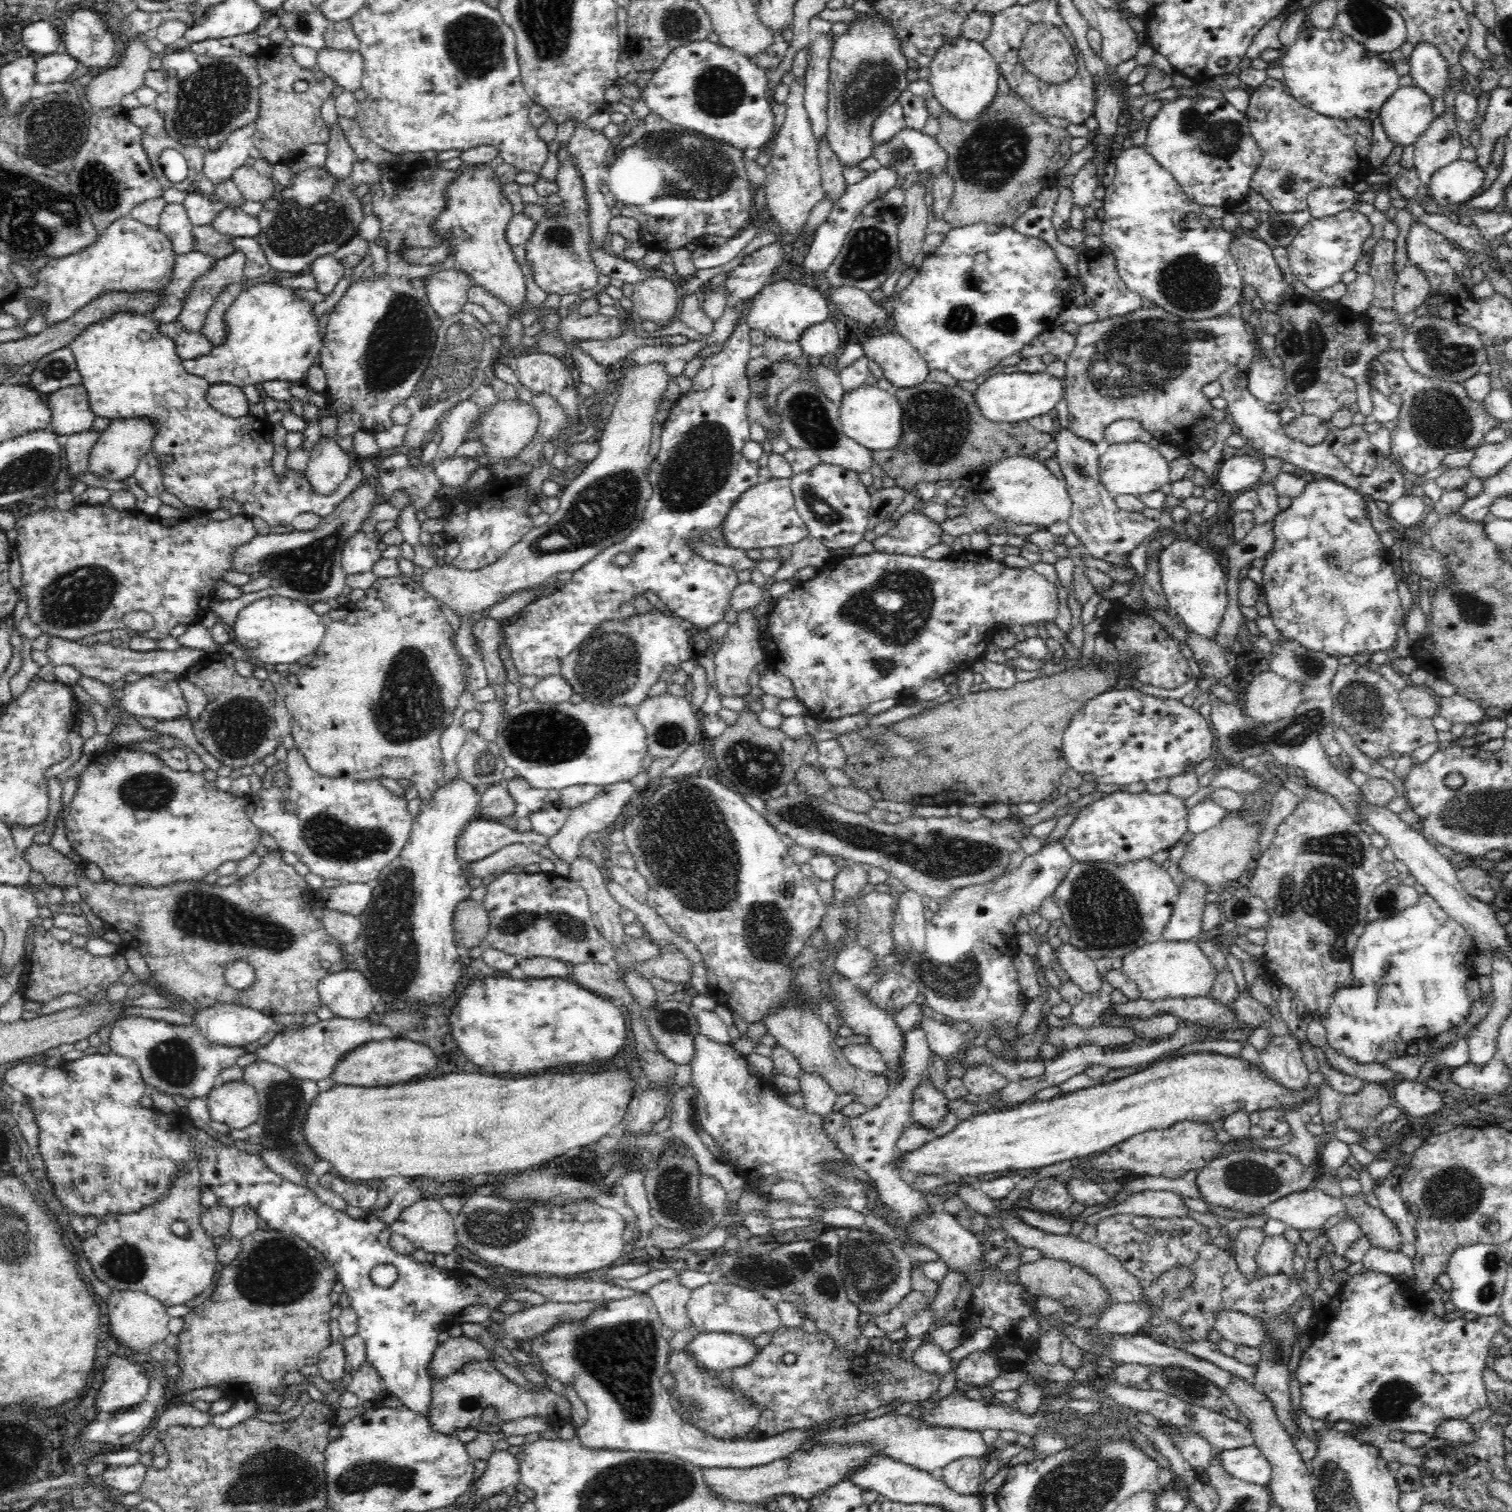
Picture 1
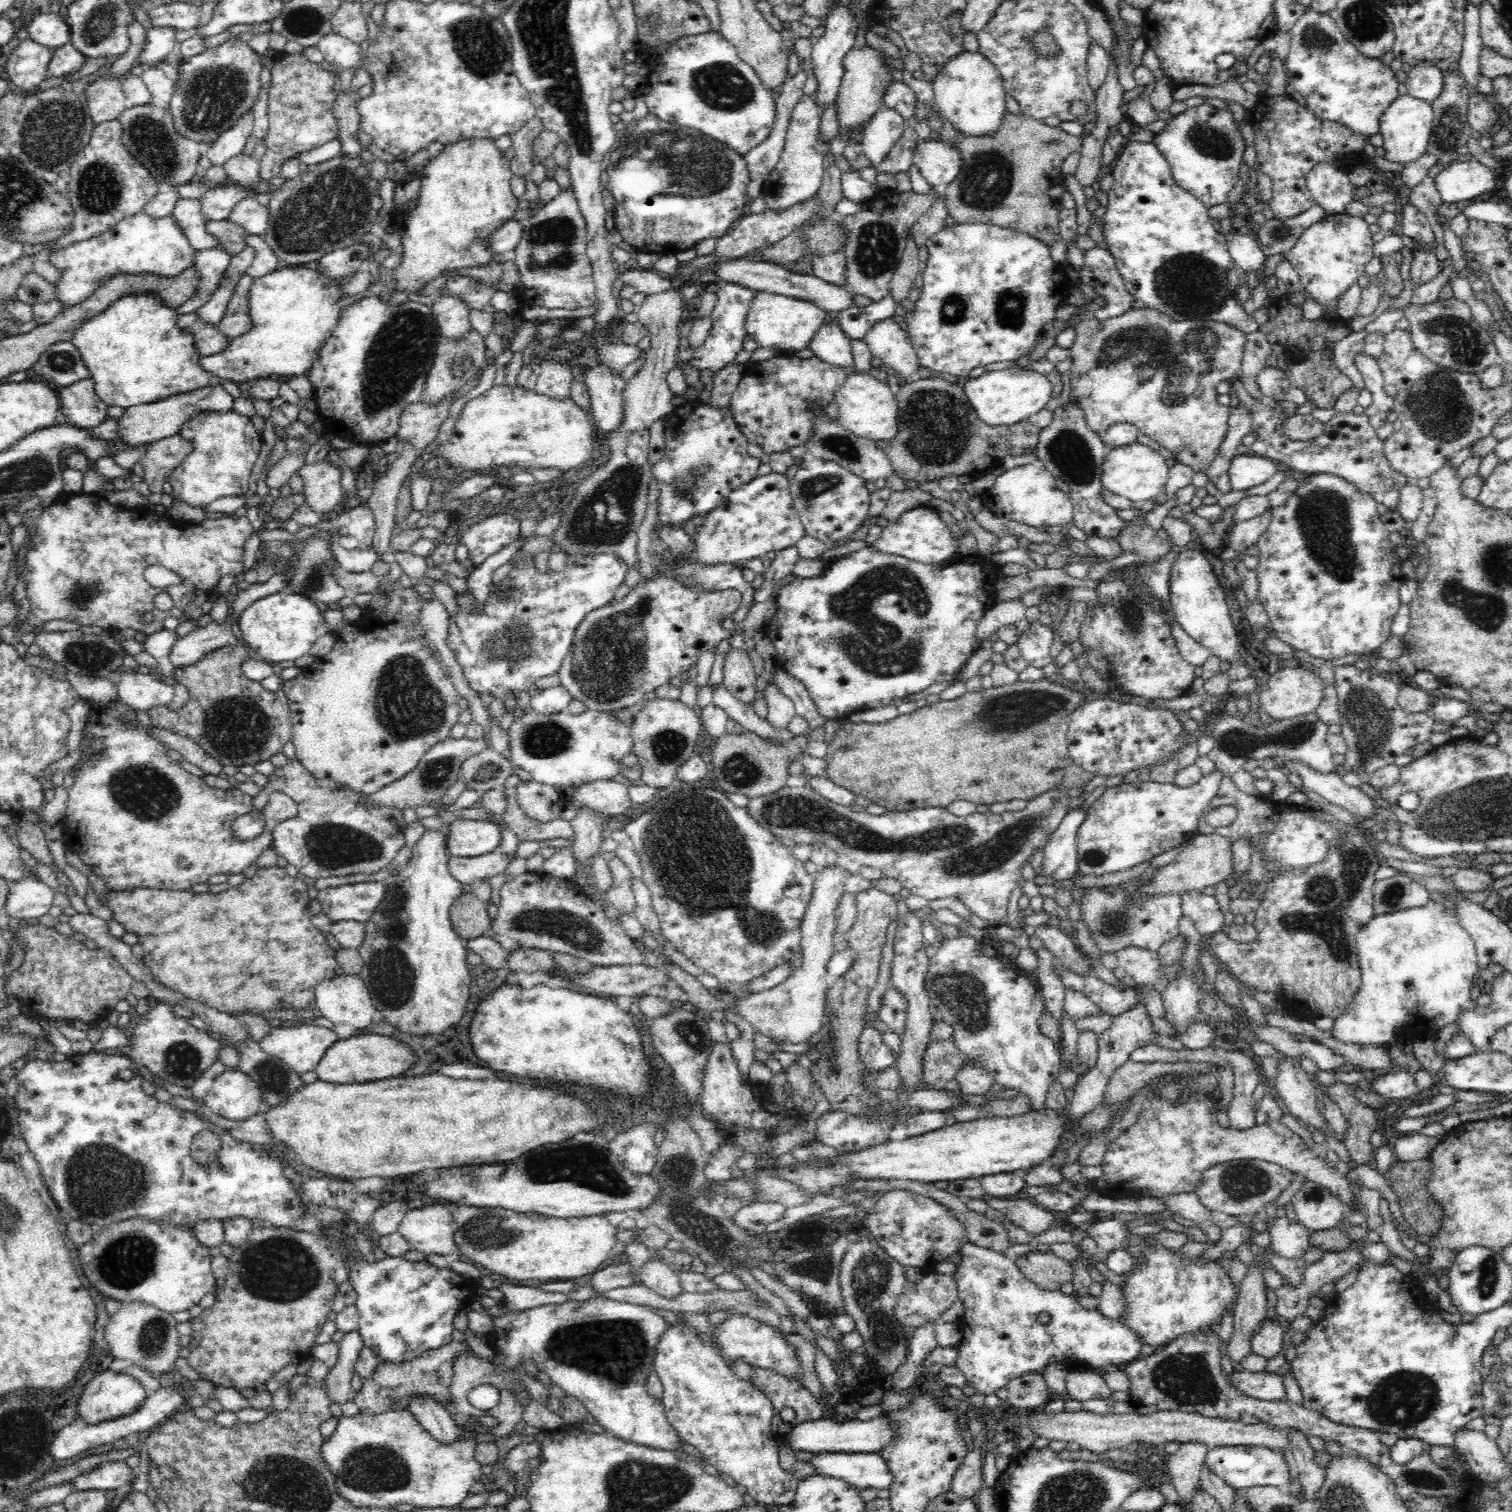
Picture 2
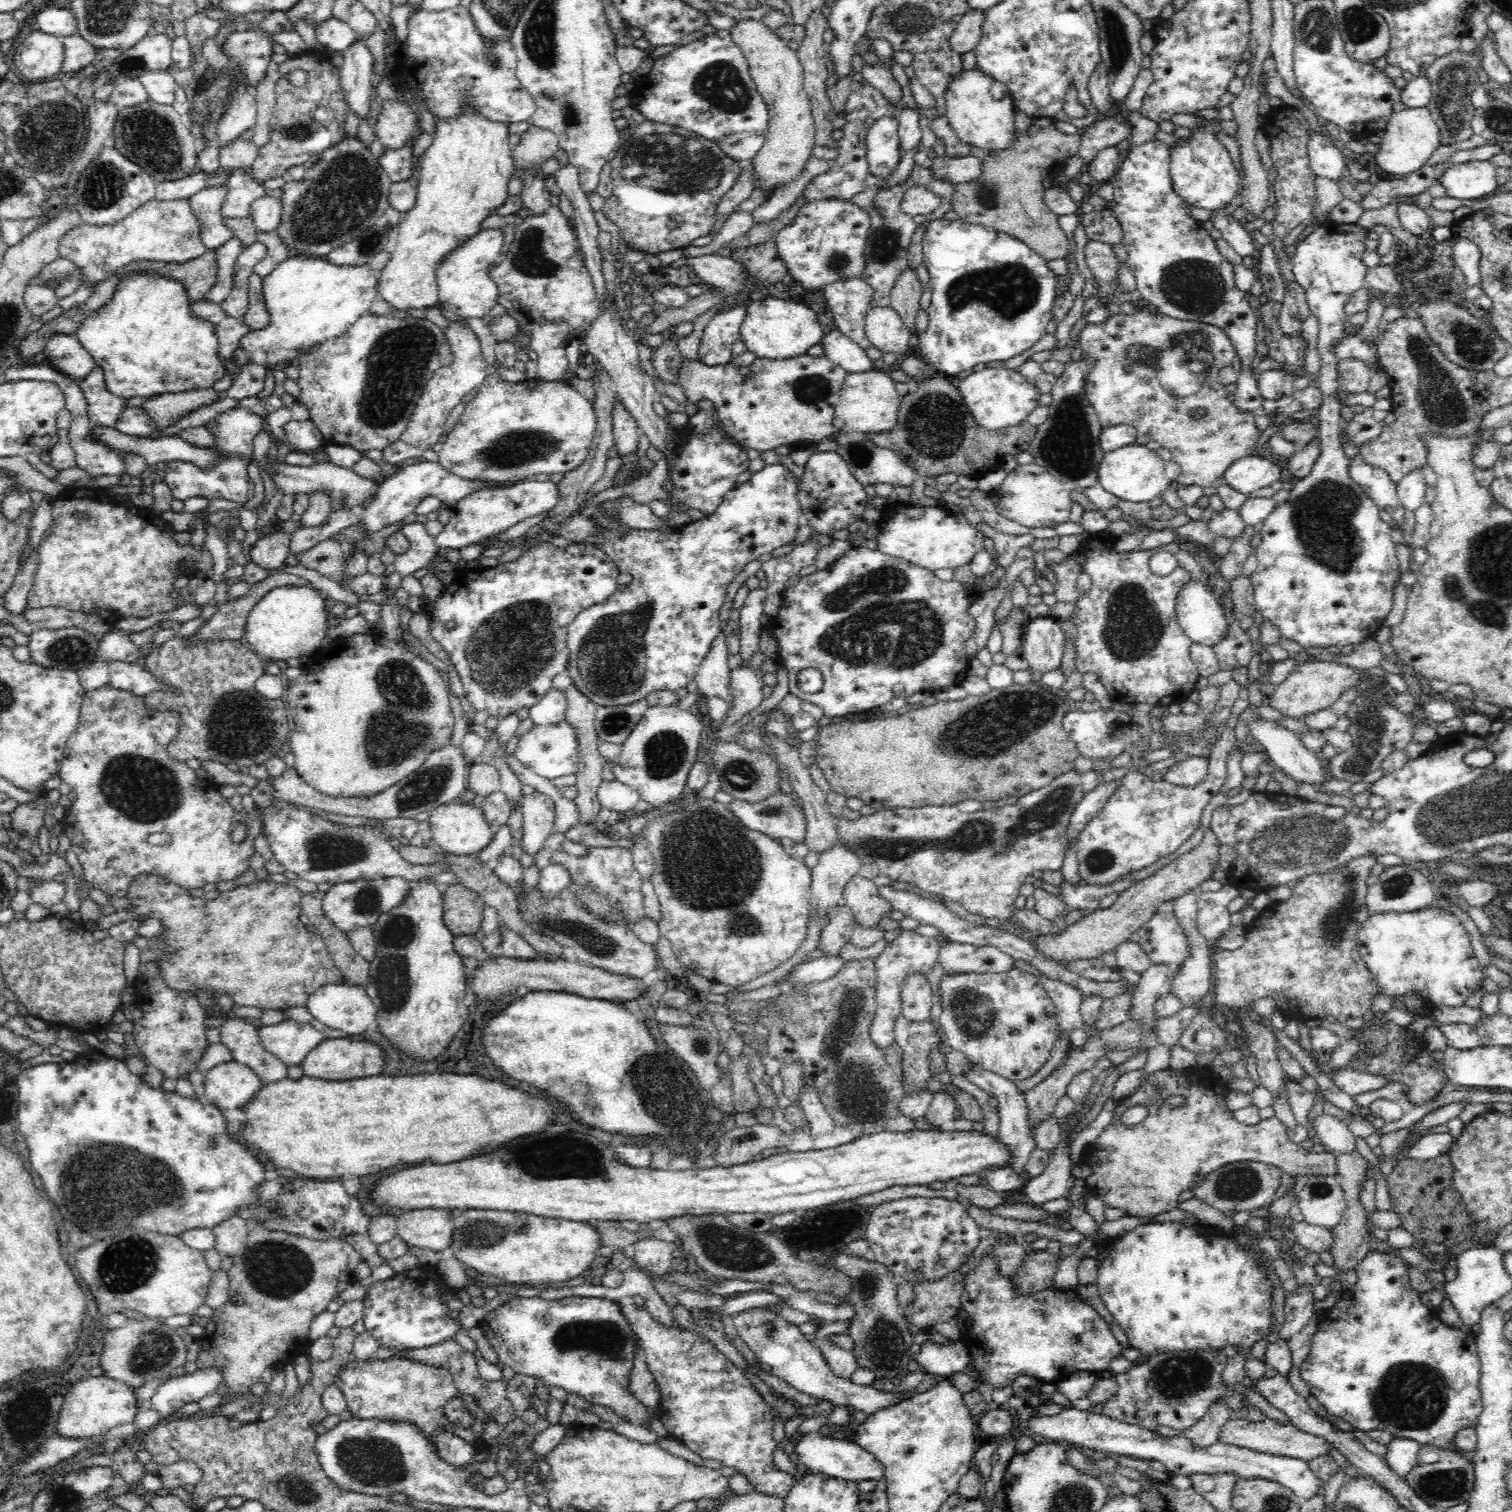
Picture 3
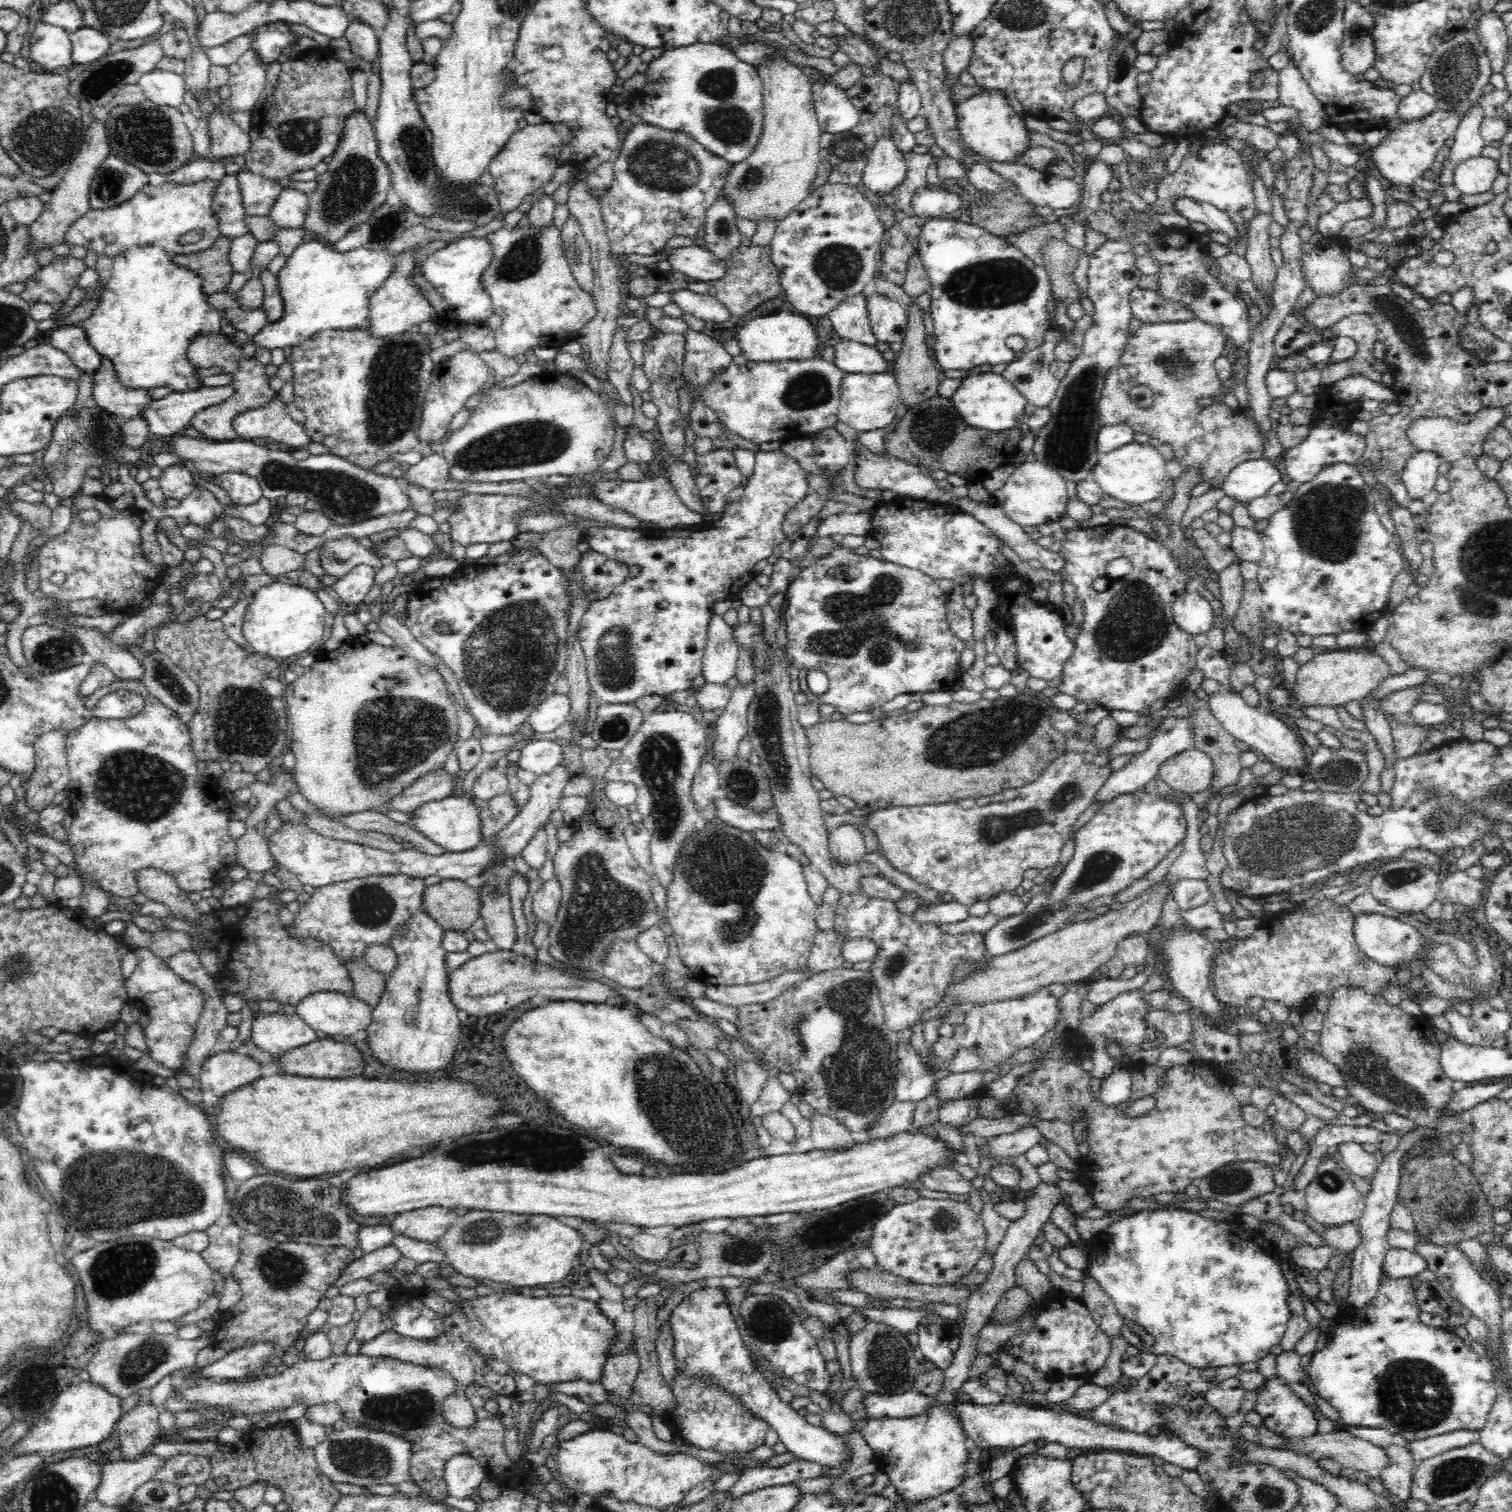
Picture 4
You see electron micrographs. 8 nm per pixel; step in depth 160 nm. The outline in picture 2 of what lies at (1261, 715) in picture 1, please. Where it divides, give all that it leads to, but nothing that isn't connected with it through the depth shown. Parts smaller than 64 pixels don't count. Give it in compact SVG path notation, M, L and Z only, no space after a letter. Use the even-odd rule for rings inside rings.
M1291 664L1269 676L1261 686L1258 694L1260 708L1279 721L1315 712L1320 700L1324 698L1325 685L1316 670L1305 665Z

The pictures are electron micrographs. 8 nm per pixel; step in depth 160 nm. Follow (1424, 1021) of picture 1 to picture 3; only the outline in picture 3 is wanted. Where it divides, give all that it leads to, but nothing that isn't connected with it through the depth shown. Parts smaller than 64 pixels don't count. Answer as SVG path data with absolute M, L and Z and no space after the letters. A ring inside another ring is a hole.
M1430 906L1412 912L1386 912L1370 915L1358 929L1356 950L1379 986L1379 994L1404 1001L1407 993L1418 993L1429 1008L1456 1008L1465 1004L1483 983L1484 974L1471 946L1470 934L1451 911Z

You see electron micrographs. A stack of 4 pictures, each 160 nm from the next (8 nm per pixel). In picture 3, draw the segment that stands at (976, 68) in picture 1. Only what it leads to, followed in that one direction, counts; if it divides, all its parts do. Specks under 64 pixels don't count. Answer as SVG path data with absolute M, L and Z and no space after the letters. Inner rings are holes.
M976 68L962 70L960 74L954 75L954 80L948 84L942 100L946 104L945 115L949 124L962 142L989 151L1004 150L1012 146L1017 132L1014 127L1016 110L1012 95L1004 83Z

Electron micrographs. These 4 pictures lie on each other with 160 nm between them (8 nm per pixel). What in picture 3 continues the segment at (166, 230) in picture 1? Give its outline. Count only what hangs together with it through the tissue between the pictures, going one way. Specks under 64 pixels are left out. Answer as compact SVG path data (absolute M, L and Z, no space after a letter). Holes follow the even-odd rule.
M225 183L221 186L206 186L189 198L192 213L200 221L200 239L207 250L216 250L234 238L232 230L224 224L224 215L220 211L224 198Z

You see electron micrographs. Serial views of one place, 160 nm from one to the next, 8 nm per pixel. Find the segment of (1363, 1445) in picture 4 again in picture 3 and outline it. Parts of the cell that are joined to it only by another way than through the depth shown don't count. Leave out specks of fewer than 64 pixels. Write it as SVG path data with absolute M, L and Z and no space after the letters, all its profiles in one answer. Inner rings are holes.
M1236 1418L1229 1419L1220 1432L1219 1442L1267 1453L1271 1456L1296 1458L1304 1460L1306 1463L1318 1456L1330 1455L1330 1451L1335 1448L1330 1442L1324 1441L1320 1436L1313 1436L1308 1432L1295 1428L1291 1424L1283 1425L1276 1420L1270 1420L1270 1418L1266 1418L1263 1422L1250 1422L1249 1420Z

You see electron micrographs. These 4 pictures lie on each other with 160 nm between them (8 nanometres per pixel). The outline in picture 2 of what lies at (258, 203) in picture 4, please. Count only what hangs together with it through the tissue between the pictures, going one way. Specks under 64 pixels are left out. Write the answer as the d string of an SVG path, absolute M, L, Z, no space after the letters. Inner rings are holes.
M230 182L226 185L220 185L213 189L208 189L200 198L202 201L202 215L211 220L226 220L234 204L242 198L252 195L246 187L238 185L238 183Z

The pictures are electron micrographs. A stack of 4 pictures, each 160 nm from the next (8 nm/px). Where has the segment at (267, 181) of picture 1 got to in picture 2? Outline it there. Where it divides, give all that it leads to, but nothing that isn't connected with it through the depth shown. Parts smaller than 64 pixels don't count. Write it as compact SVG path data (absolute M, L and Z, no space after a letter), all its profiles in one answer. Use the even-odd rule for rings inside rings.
M237 154L229 158L224 164L228 178L242 187L248 188L252 193L256 193L265 184L259 178L259 160L252 155Z

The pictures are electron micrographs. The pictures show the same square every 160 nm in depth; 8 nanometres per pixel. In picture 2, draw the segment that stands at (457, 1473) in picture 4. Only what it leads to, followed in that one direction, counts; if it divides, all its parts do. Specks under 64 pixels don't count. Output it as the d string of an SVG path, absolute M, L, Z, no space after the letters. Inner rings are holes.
M412 1396L409 1412L414 1419L428 1432L428 1435L440 1442L451 1444L460 1437L460 1428L446 1407L442 1407L431 1396Z

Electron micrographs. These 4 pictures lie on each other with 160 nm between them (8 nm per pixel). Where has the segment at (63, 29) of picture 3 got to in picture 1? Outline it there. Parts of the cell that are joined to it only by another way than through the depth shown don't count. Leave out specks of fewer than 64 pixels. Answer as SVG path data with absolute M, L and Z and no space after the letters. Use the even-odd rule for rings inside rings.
M47 18L28 23L23 29L21 40L26 49L37 57L54 54L62 49L62 35L59 35Z

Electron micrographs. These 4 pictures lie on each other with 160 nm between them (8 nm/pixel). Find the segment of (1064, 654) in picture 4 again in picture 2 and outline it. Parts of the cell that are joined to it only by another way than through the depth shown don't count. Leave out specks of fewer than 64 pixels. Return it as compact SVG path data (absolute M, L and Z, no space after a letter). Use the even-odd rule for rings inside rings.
M928 505L904 512L897 522L890 522L881 530L880 538L872 544L878 552L905 556L916 562L934 565L939 562L949 564L960 557L960 540L952 536L950 526L940 518L939 512ZM1036 620L1019 635L1016 645L1030 666L1043 668L1052 662L1050 648L1054 644L1055 631L1051 625Z

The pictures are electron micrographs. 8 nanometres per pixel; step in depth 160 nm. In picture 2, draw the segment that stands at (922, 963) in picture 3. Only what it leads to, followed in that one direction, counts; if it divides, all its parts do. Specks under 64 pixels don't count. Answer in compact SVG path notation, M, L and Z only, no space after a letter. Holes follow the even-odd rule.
M867 1026L858 1038L858 1053L865 1068L869 1068L868 1072L878 1074L894 1066L896 1062L892 1050L884 1043L882 1035L882 1031Z

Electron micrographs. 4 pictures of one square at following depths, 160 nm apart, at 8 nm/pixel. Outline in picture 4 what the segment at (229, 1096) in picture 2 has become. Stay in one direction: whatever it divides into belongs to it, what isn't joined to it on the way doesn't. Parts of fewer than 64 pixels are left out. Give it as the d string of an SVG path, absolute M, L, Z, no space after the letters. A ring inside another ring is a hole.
M221 1047L207 1059L197 1072L197 1086L219 1098L262 1077L261 1065L238 1050Z

